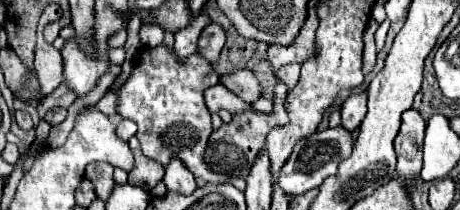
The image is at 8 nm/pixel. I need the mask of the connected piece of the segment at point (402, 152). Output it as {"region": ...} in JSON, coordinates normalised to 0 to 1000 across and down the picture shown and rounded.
{"region":[[[902,519],[876,538],[872,614],[859,652],[859,729],[863,729],[863,843],[872,843],[885,900],[898,890],[898,843],[915,814],[920,757],[920,633],[924,576]]]}

